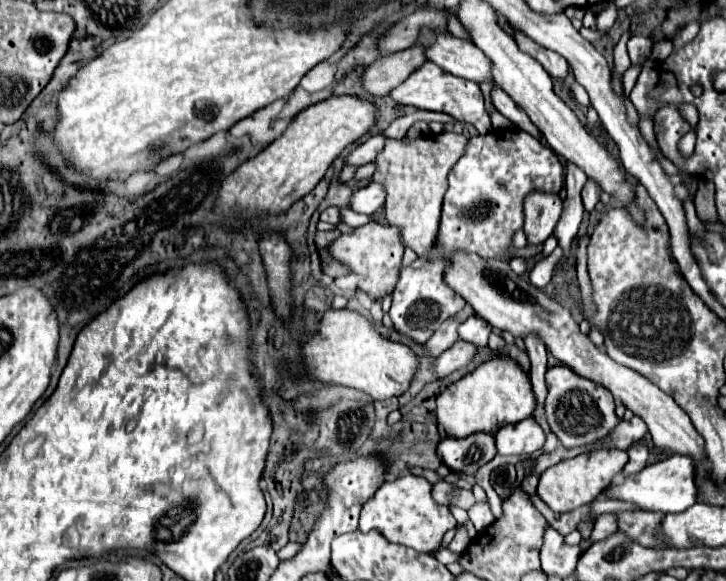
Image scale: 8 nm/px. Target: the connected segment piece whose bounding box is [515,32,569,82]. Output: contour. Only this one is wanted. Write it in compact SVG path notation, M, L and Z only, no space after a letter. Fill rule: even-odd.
M515 32L515 42L517 42L517 46L519 46L525 54L529 54L531 58L535 58L535 60L547 70L547 74L549 74L551 78L555 78L557 82L563 82L563 80L567 78L567 74L569 74L569 64L567 64L567 60L565 60L561 54L557 54L557 52L553 52L553 50L547 50L547 48L543 48L543 46L537 46L537 42L531 42L531 40L525 38L521 32Z

